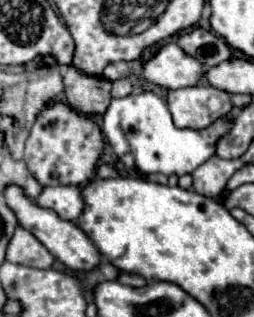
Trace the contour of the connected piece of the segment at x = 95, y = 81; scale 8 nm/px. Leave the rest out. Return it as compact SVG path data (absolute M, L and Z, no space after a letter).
M68 66L62 74L66 88L66 104L84 116L104 114L112 100L110 82L106 78L86 76L74 66Z

